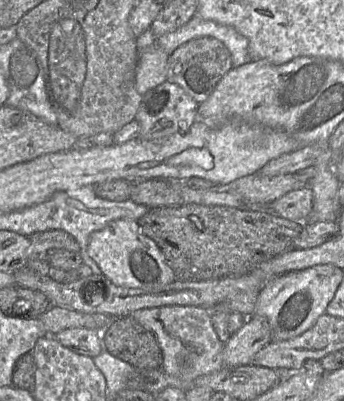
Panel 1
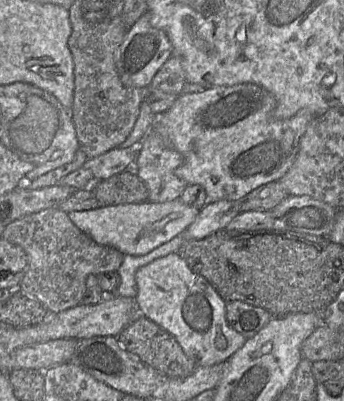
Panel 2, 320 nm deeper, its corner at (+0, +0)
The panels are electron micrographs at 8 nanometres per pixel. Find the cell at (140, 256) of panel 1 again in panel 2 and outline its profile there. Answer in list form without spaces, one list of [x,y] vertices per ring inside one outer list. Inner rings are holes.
[[[177,253],[157,258],[135,273],[138,315],[142,315],[169,332],[196,366],[225,363],[247,339],[229,326],[225,305],[215,288],[201,275],[190,270]]]

